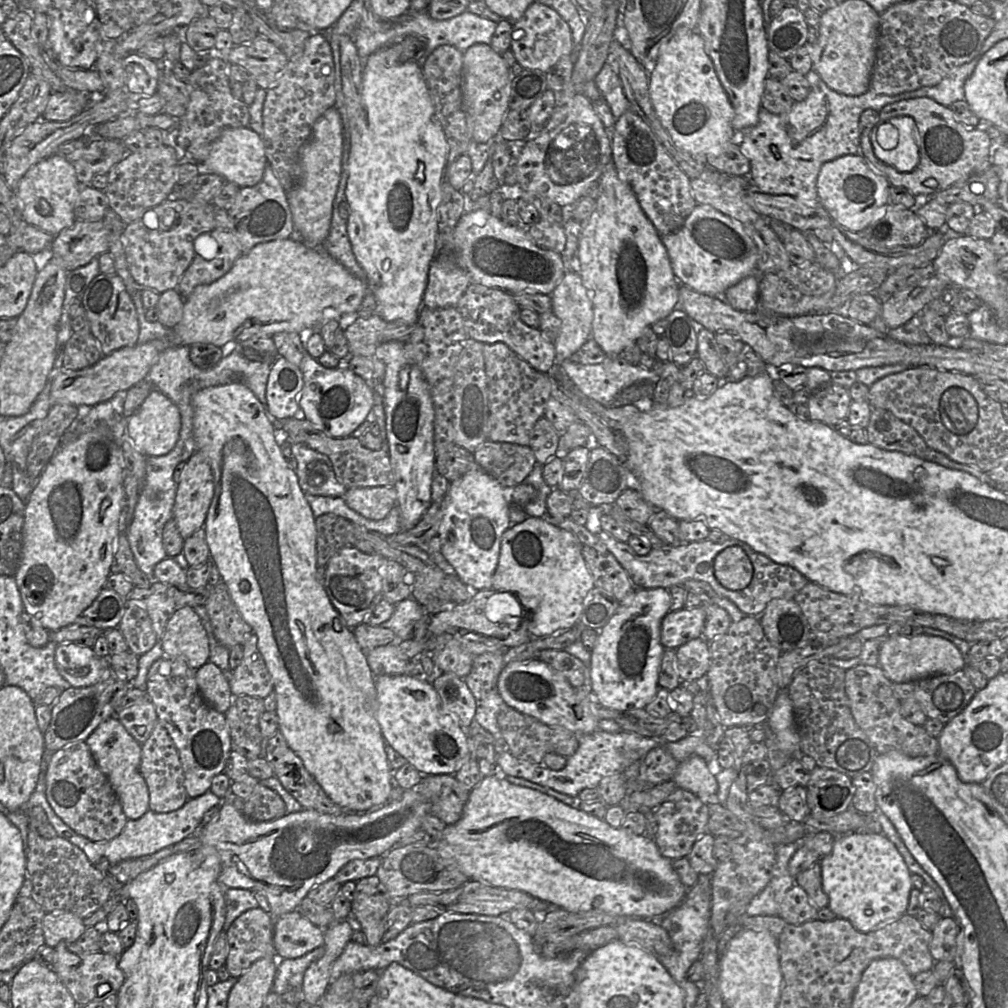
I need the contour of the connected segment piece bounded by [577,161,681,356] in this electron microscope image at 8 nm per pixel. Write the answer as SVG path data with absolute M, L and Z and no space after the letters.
M613 161L607 164L598 182L600 195L596 199L596 207L583 224L580 234L578 273L593 305L591 338L608 356L618 356L636 342L646 327L666 319L677 309L681 284L673 273L661 236L645 215L632 187L619 174Z

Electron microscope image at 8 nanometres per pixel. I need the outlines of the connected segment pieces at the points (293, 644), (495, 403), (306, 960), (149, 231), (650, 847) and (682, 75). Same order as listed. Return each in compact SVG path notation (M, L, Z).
M231 383L203 389L193 396L192 405L194 409L193 435L196 449L206 456L214 475L214 496L203 527L210 551L210 561L218 568L221 581L227 586L242 618L257 636L258 648L274 685L273 691L277 699L275 712L278 718L278 730L283 734L290 748L301 758L307 771L335 803L348 812L354 813L363 813L383 806L390 800L390 793L394 785L386 753L386 742L375 717L375 676L368 665L366 654L354 637L353 629L346 626L324 588L324 569L319 569L317 566L315 517L305 499L305 493L299 486L297 473L291 469L284 458L276 441L274 426L266 416L263 405L244 383Z
M502 342L484 344L483 356L488 380L489 441L529 446L532 429L535 423L544 417L546 403L551 397L551 375L534 369Z
M320 946L298 958L279 959L272 991L278 994L283 994L288 990L300 991L306 969L323 954L324 948Z
M166 199L125 226L121 243L129 271L141 288L152 289L159 294L177 289L181 276L194 258L195 240L216 228L214 208L212 203Z
M487 776L482 779L482 781L473 789L470 791L469 799L464 806L462 817L455 823L455 824L449 824L445 827L443 836L439 841L435 842L435 848L437 849L439 855L445 859L453 860L456 865L459 867L459 869L469 878L469 880L475 880L482 882L484 884L490 885L492 887L498 887L498 888L505 888L505 889L512 889L512 890L518 890L522 891L524 893L527 893L533 897L536 897L549 905L555 905L560 907L561 909L565 909L569 912L586 912L591 910L598 910L602 911L608 914L613 914L617 916L627 916L631 918L639 918L639 919L648 919L648 920L657 920L667 914L668 912L672 911L676 907L678 907L686 898L688 889L684 886L684 884L681 882L679 875L674 870L672 866L672 860L664 857L658 848L658 845L656 844L655 840L651 837L645 836L645 835L636 835L632 832L630 832L627 829L624 829L622 827L614 828L611 825L609 825L604 819L598 819L595 816L591 816L581 810L572 808L563 802L547 795L542 792L539 792L534 789L526 788L523 786L512 784L511 782L507 781L503 777L494 777L494 776Z
M679 28L660 48L656 64L649 73L649 95L652 107L674 145L679 150L688 152L697 162L707 164L707 157L718 157L738 142L738 134L732 126L735 116L733 106L697 30Z

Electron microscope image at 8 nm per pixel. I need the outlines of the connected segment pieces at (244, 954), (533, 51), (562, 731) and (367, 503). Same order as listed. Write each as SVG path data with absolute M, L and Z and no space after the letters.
M253 908L242 913L229 927L225 966L234 978L241 977L257 960L274 955L274 920L270 913Z
M535 1L518 21L513 22L510 50L524 69L547 73L563 56L572 54L572 32L555 10Z
M507 705L498 714L498 725L503 738L508 744L509 752L517 759L534 765L541 765L547 753L555 753L569 757L579 746L579 735L561 726L548 725L538 719L518 712Z
M394 487L351 488L346 490L343 499L363 517L381 520L397 505L397 492Z

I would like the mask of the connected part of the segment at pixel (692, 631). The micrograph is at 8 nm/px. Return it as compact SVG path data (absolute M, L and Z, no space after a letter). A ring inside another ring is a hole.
M702 606L670 611L662 620L661 643L665 649L677 649L695 638L703 637L706 613Z

